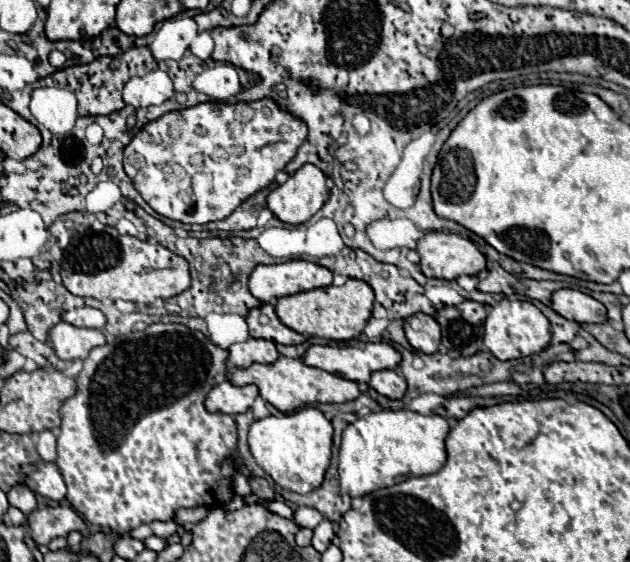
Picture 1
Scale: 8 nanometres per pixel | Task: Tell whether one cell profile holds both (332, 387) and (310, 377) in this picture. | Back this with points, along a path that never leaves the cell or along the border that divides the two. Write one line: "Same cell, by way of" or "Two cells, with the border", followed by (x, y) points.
Same cell, by way of (321, 384)

